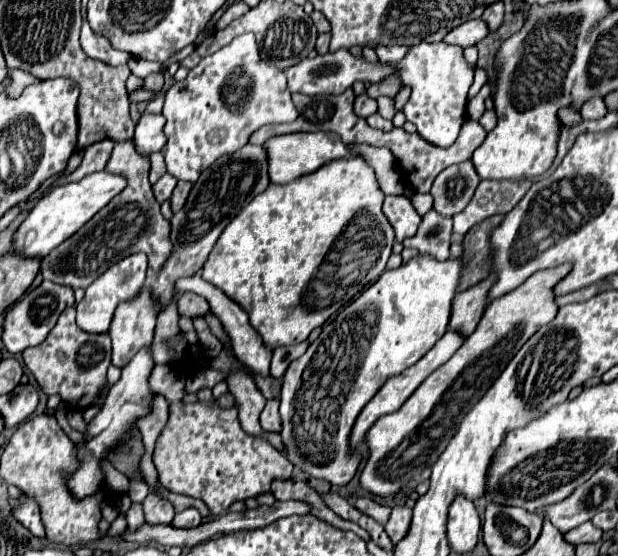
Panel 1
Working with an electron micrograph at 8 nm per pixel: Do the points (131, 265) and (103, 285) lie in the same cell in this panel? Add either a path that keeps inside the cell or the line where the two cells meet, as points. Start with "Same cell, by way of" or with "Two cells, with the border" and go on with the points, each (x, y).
Same cell, by way of (118, 279)

